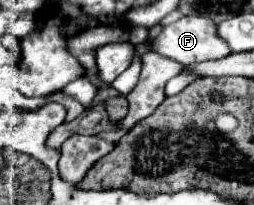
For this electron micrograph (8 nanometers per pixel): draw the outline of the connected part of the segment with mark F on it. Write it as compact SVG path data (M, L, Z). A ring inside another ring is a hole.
M187 16L165 26L151 42L151 50L181 64L215 60L231 54L231 50L215 38L215 24L199 16Z

